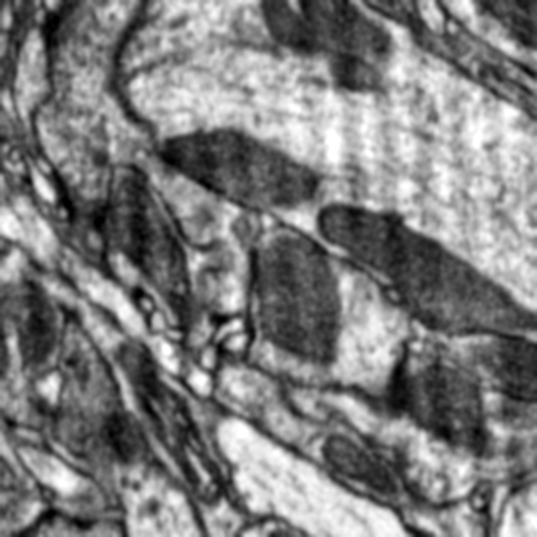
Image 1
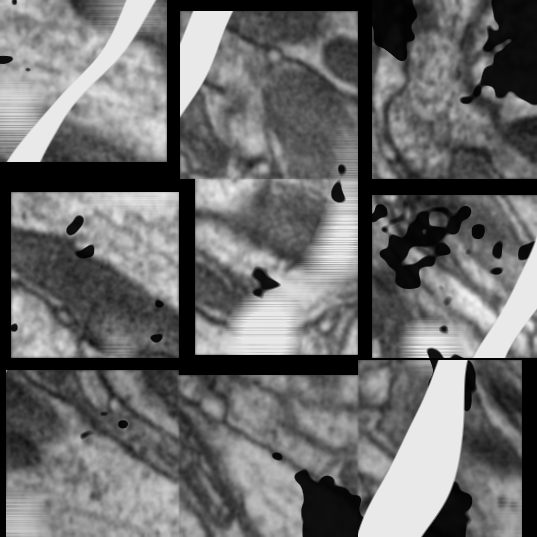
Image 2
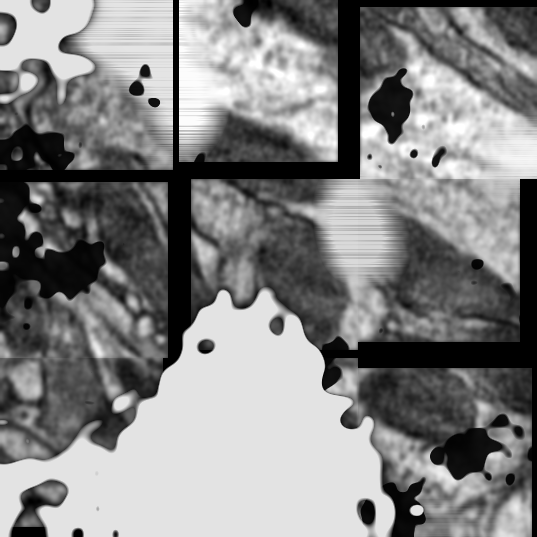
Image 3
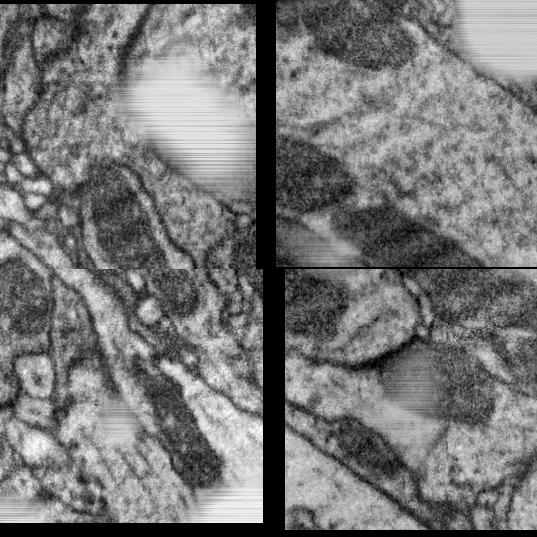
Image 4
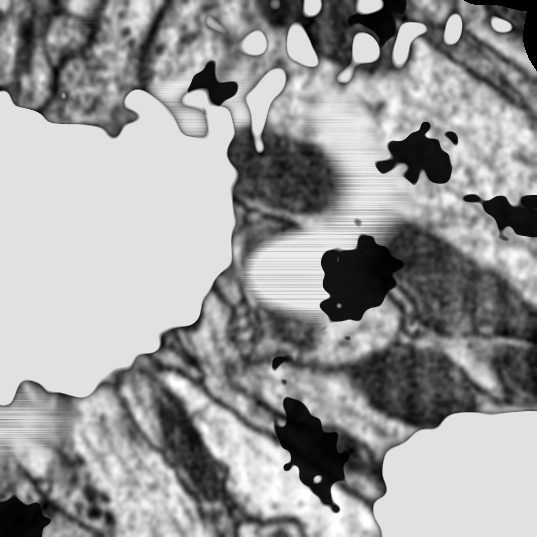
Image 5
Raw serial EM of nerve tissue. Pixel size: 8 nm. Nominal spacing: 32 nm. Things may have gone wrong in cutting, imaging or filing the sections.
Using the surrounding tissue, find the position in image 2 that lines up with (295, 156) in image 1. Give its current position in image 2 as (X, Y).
(120, 147)

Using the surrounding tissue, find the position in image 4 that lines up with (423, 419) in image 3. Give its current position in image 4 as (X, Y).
(444, 401)

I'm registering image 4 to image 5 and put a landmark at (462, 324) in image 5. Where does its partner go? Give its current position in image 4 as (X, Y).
(478, 316)

